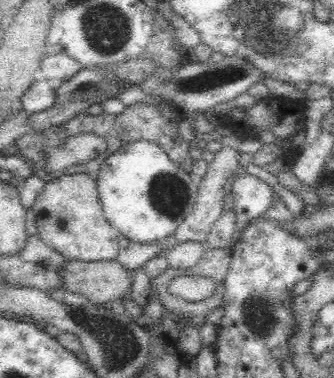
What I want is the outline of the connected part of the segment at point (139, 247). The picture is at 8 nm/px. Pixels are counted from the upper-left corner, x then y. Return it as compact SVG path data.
M222 150L216 158L214 158L214 162L210 164L210 172L206 174L206 178L198 184L200 186L200 194L198 194L198 200L196 200L196 204L194 204L194 210L186 216L186 220L176 228L176 232L172 234L172 236L168 236L168 238L164 238L162 242L156 242L156 244L136 244L136 242L130 242L130 248L128 250L120 250L118 252L118 262L120 262L120 266L124 268L124 270L140 270L148 260L152 260L152 258L156 258L156 252L158 250L162 250L162 248L166 248L166 250L170 250L172 246L176 246L176 244L182 244L182 242L200 242L200 244L206 244L206 238L208 238L208 234L210 234L210 230L212 230L212 226L224 216L224 186L226 186L226 182L230 180L230 176L236 172L236 170L242 170L240 168L240 154L236 152L236 150Z

